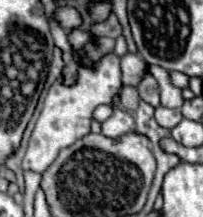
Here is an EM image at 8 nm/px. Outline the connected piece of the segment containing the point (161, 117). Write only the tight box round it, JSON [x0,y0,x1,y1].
[156,106,182,128]

